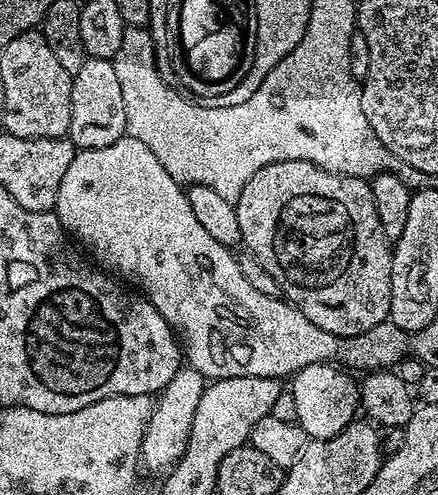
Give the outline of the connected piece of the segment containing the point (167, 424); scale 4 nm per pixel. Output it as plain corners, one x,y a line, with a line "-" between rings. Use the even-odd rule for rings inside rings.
183,368
176,372
176,376
172,376
172,380
157,395
154,410
150,413
150,419
142,437
140,462
145,469
147,466
150,470
169,471
185,452
189,443
193,417
196,415
196,406
200,403
202,391
207,385
207,379
203,378
199,370

